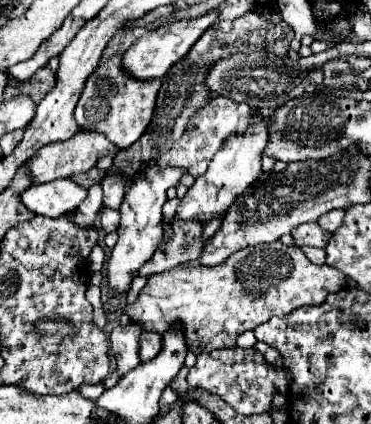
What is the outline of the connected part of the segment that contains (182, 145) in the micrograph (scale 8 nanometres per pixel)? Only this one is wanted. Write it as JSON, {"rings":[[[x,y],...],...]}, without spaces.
{"rings":[[[216,96],[216,98],[210,98],[202,108],[196,110],[196,114],[190,118],[184,134],[180,140],[176,140],[172,144],[172,148],[168,152],[164,152],[162,156],[158,156],[154,160],[154,164],[158,168],[166,168],[166,166],[172,166],[172,168],[182,168],[186,170],[190,176],[198,178],[206,172],[212,156],[220,150],[222,142],[230,136],[230,134],[242,134],[246,128],[248,128],[248,120],[250,120],[250,114],[252,114],[252,108],[248,104],[238,104],[238,102],[232,102],[230,98],[224,98],[224,96]]]}

